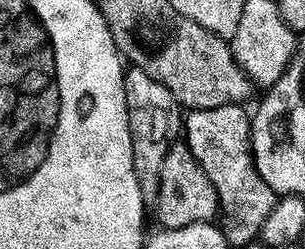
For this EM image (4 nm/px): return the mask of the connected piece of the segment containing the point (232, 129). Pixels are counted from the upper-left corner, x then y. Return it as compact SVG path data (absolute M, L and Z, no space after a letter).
M234 103L218 109L194 109L183 117L184 144L215 187L219 217L225 221L241 220L247 199L255 205L270 204L273 199L269 184L257 174L257 165L253 162L251 117L241 108Z

